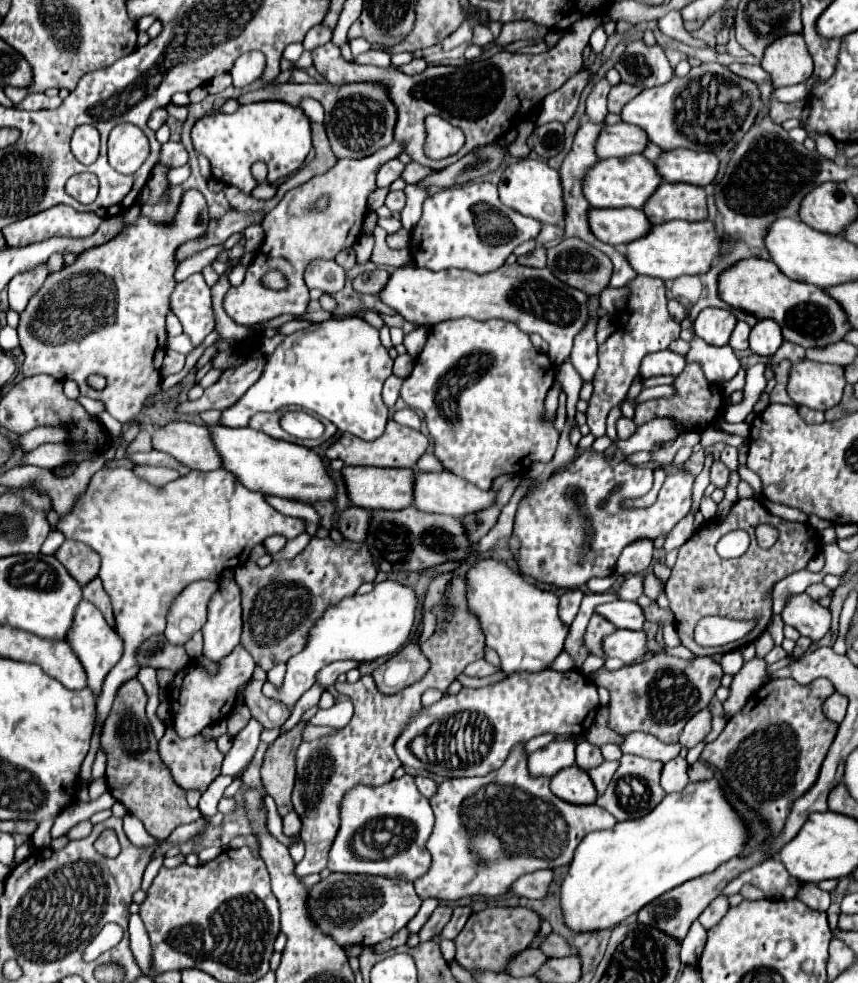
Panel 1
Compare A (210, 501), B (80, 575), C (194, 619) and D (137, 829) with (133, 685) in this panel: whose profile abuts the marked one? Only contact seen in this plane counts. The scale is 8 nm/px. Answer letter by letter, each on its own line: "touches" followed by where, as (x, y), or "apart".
A: touches (113, 699)
B: apart
C: apart
D: touches (144, 827)

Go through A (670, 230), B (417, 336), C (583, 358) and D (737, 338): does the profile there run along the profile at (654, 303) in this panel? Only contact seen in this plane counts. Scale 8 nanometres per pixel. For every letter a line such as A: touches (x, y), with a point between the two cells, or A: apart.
A: touches (651, 277)
B: apart
C: touches (597, 364)
D: apart

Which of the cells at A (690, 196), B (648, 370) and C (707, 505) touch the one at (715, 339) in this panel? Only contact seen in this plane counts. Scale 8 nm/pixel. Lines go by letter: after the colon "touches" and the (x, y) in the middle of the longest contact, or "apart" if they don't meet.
A: apart
B: apart
C: apart

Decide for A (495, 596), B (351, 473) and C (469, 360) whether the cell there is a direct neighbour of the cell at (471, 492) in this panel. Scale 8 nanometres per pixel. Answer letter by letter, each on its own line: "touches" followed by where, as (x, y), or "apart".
A: apart
B: touches (412, 486)
C: touches (466, 480)

